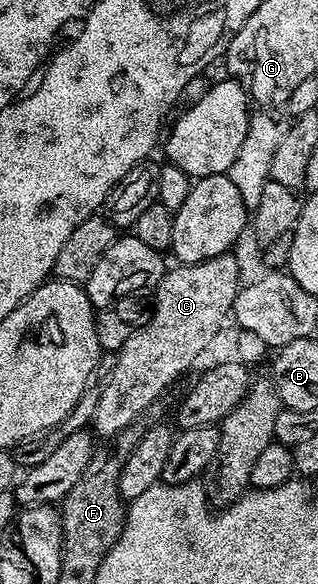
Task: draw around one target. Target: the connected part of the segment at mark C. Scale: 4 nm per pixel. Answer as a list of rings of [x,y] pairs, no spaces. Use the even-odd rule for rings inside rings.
[[[228,252],[192,266],[179,264],[174,267],[176,270],[168,269],[164,273],[163,279],[153,290],[155,311],[152,312],[151,319],[144,326],[136,325],[132,329],[129,340],[125,340],[123,347],[115,354],[117,368],[113,368],[113,372],[102,383],[97,412],[91,421],[94,433],[99,433],[100,439],[116,438],[122,430],[129,428],[129,424],[140,421],[144,417],[143,413],[210,348],[223,321],[226,318],[228,321],[229,315],[234,311],[235,297],[241,289],[239,262],[233,255],[234,253]]]

